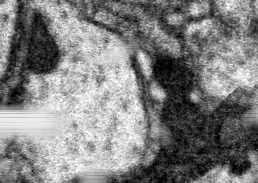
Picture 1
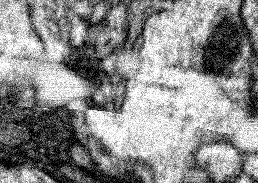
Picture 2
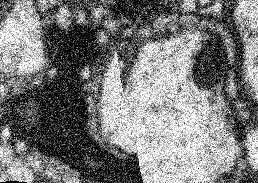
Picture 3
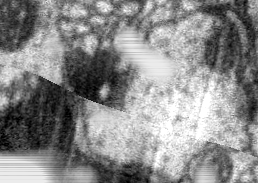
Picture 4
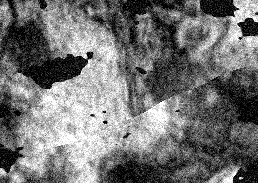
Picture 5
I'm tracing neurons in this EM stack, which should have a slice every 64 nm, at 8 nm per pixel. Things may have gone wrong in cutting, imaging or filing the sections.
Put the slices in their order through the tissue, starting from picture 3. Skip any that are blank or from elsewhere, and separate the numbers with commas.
3, 4, 1, 5, 2

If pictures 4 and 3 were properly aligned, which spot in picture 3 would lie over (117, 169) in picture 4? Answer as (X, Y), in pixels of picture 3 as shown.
(127, 158)

